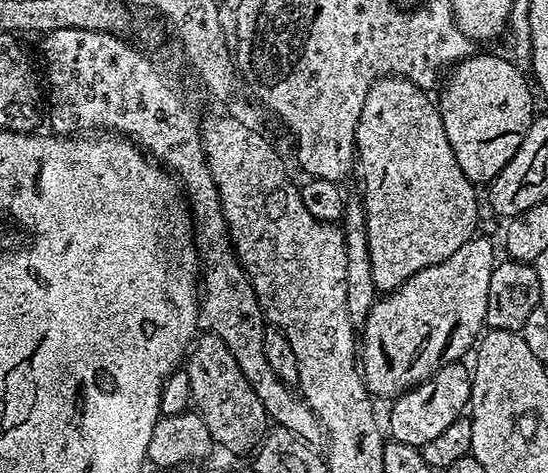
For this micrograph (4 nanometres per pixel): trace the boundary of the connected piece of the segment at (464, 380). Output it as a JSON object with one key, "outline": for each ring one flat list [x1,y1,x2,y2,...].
{"outline":[[458,361,440,367,425,383,411,387,402,395,396,396,391,403,393,408,389,411,389,427,387,423,387,431,392,442,406,443,420,449,427,445,427,441,435,441,435,437,439,437,439,433,443,433,443,429,447,429,451,421,466,414,472,384,470,368,464,362]]}

